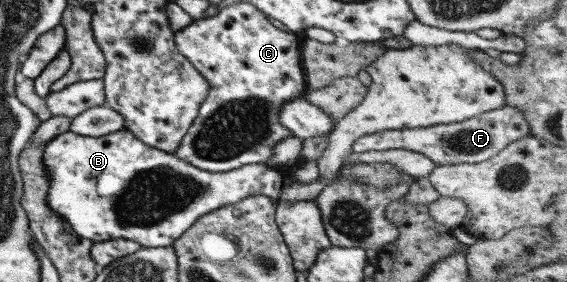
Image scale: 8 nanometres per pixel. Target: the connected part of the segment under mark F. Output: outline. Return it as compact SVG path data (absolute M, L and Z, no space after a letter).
M505 105L463 122L438 124L427 128L382 130L359 137L353 143L352 150L354 153L391 149L411 150L424 154L432 162L435 162L436 166L484 162L493 158L512 142L530 135L530 127L523 117L523 111L522 108Z

